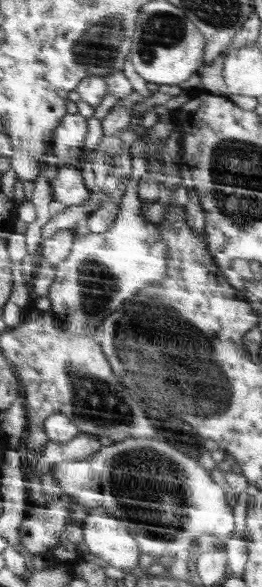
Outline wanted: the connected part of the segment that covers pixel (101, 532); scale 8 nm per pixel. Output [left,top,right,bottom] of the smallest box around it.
[78,507,139,571]

